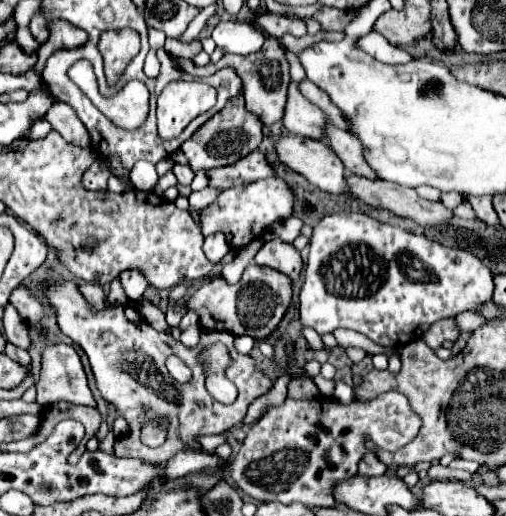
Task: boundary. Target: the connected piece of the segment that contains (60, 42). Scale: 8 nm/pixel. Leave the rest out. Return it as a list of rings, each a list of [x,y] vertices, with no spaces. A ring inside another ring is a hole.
[[[55,20],[53,26],[51,26],[51,36],[49,36],[49,40],[47,40],[45,44],[41,44],[41,48],[39,48],[37,52],[38,60],[34,69],[41,74],[44,70],[47,56],[49,56],[53,50],[57,50],[57,48],[69,48],[69,50],[81,48],[81,46],[87,44],[87,38],[89,38],[89,36],[87,36],[85,30],[75,28],[75,26],[71,26],[71,24],[63,26],[63,20]]]

